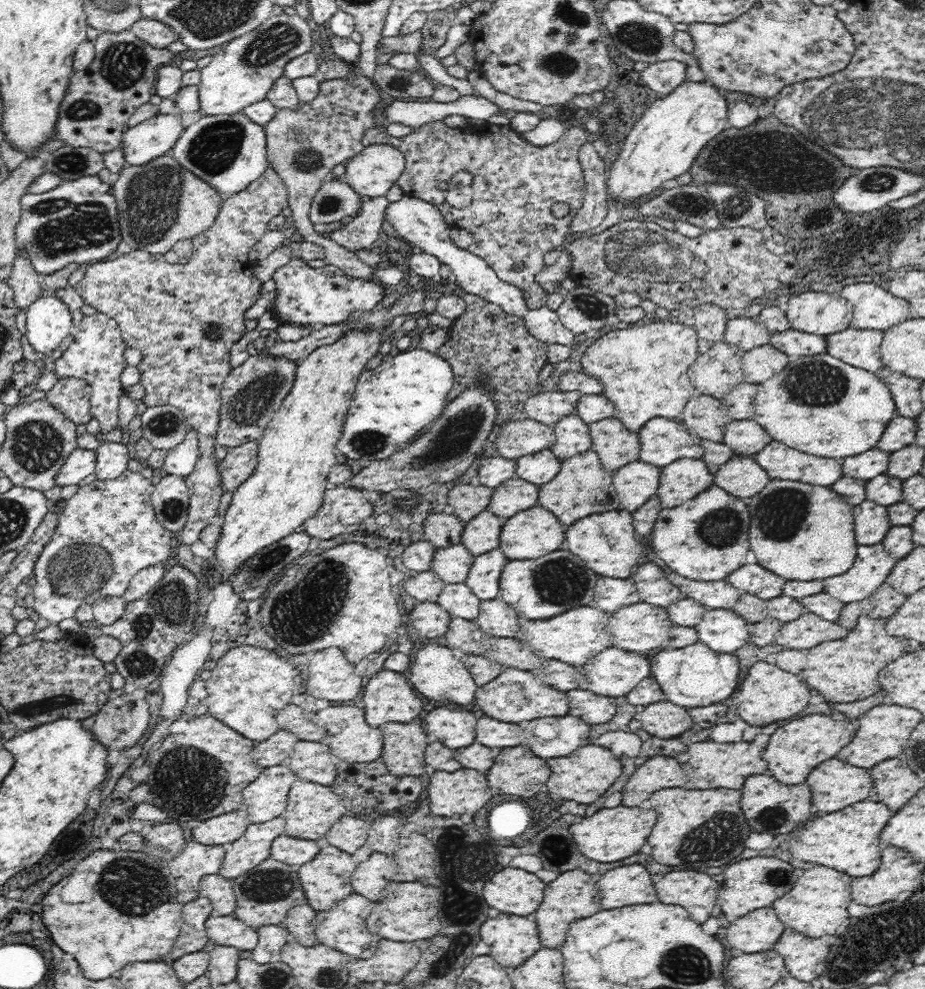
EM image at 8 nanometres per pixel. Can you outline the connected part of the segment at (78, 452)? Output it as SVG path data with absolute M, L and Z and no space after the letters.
M76 447L54 476L54 485L61 488L72 484L78 485L83 478L94 473L94 464L96 464L94 451Z

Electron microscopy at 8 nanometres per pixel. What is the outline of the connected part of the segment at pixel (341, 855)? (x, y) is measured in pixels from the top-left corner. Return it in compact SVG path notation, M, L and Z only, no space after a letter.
M323 845L322 850L314 857L314 860L298 866L298 874L302 883L307 903L315 911L330 910L339 900L350 896L355 890L351 885L351 876L356 868L352 861L351 854L342 852L342 850Z

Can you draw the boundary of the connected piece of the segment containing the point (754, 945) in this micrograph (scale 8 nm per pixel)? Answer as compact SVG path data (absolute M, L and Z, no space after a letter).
M772 906L757 908L726 923L726 942L746 954L772 950L784 930L784 924Z

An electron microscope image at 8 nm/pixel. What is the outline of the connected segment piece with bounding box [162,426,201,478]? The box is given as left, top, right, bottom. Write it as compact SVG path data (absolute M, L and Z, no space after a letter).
M191 427L185 432L184 442L168 450L162 471L186 478L196 466L201 455L198 433Z

